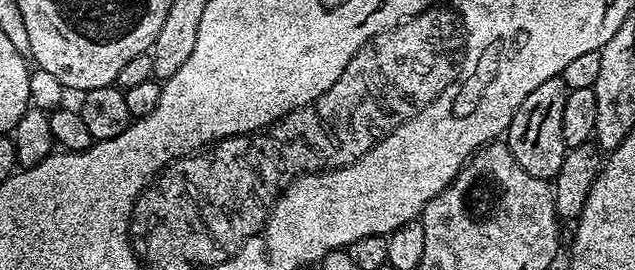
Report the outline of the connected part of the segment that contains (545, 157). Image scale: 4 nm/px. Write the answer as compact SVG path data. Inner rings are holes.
M562 77L544 80L540 88L528 92L524 104L516 108L516 116L512 116L512 124L506 129L504 141L512 156L516 156L516 164L537 178L554 179L560 172L560 164L564 164L568 149L564 144L564 100L567 93Z

